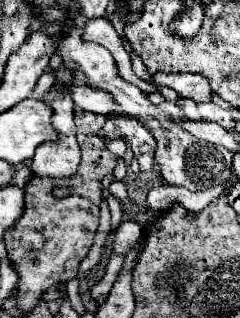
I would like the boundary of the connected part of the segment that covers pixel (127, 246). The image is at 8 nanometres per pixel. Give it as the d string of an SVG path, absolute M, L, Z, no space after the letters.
M124 222L124 224L120 224L120 228L116 232L112 250L120 252L120 254L128 254L132 250L132 246L136 246L140 236L142 236L142 228L136 222Z

